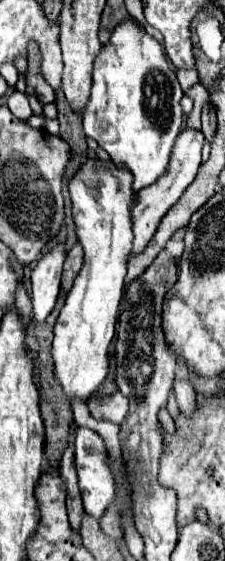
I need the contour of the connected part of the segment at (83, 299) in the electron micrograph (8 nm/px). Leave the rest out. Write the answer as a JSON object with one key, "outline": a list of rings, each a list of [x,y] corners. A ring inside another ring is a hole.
{"outline":[[[86,160],[70,180],[72,220],[78,242],[84,248],[84,266],[60,310],[52,346],[56,378],[68,400],[74,396],[88,400],[108,374],[108,348],[112,346],[118,306],[124,296],[126,262],[132,254],[130,208],[136,200],[132,182],[134,178],[128,170],[120,170],[114,162],[102,160]]]}

